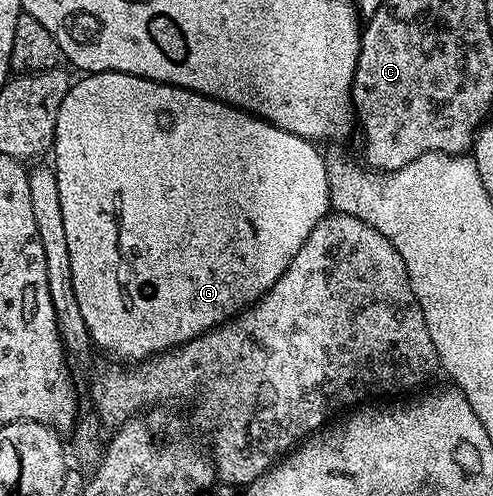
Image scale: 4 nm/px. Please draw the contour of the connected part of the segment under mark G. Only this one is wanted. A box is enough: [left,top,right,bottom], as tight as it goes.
[51,71,331,365]

